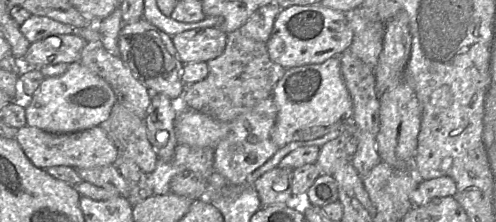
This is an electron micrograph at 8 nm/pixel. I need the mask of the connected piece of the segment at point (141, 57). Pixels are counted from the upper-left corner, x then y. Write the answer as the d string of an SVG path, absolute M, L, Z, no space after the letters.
M145 18L123 24L118 39L119 56L133 75L152 93L160 93L180 102L185 90L182 81L184 63L180 60L172 36L158 29Z

